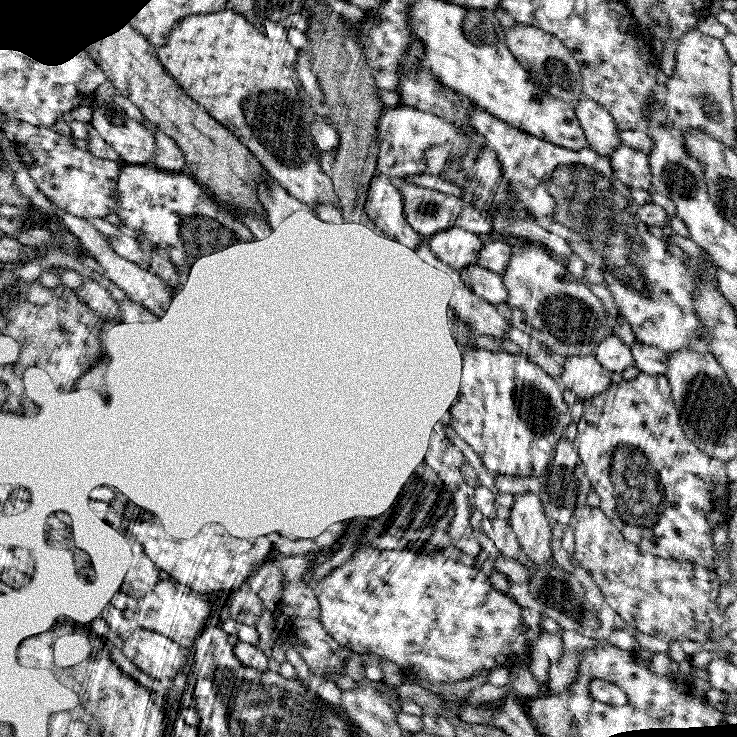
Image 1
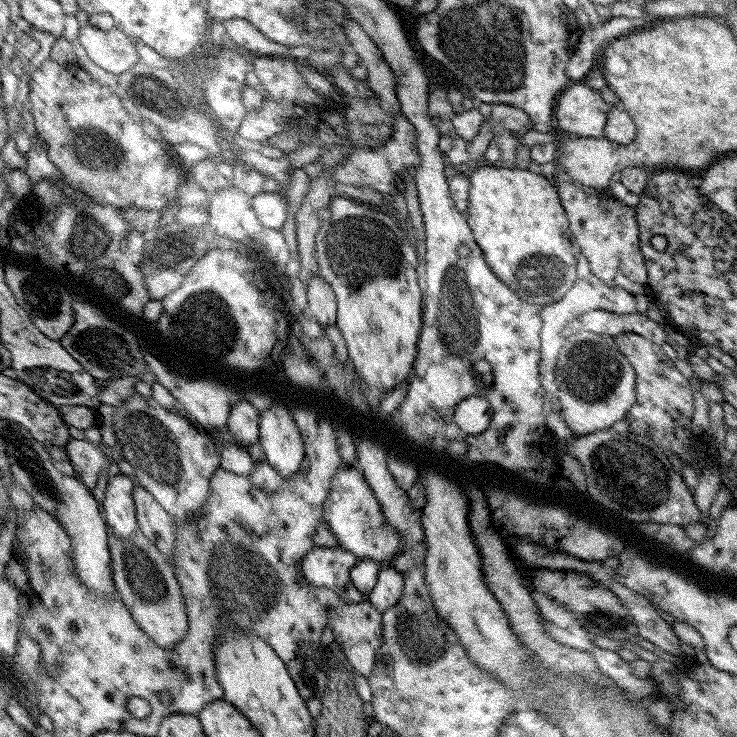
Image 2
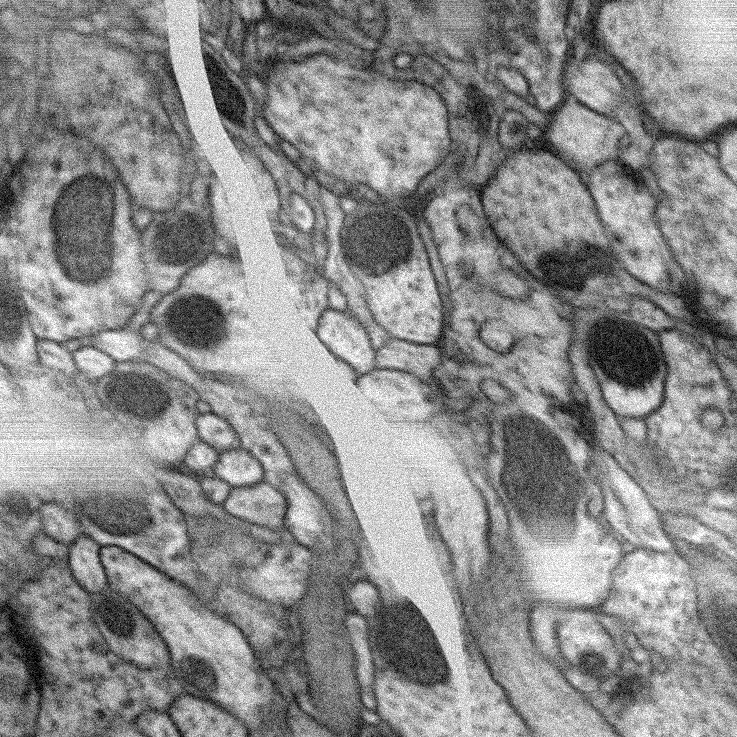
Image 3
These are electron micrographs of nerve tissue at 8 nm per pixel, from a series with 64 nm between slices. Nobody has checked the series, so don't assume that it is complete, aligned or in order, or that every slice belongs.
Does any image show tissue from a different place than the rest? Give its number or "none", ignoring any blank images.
none

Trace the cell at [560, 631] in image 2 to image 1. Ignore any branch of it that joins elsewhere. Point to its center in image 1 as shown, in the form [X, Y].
[168, 156]

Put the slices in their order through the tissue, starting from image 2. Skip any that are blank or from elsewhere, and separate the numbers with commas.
2, 3, 1

